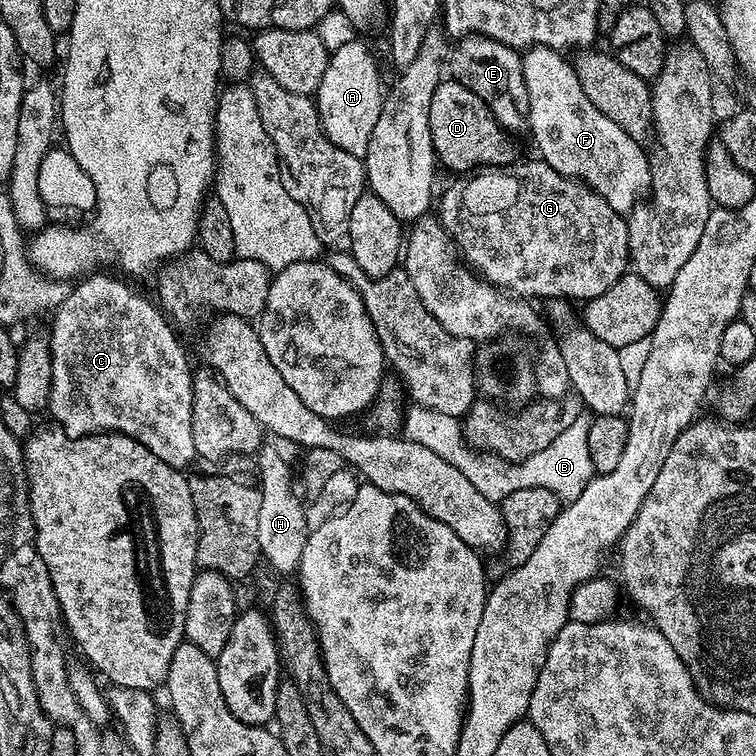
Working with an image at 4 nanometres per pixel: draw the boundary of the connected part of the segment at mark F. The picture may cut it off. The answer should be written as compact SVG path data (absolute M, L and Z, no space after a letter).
M533 45L531 48L527 49L522 56L522 64L523 64L523 76L528 92L528 100L529 100L529 110L528 110L528 132L531 132L534 142L539 150L537 152L541 159L545 164L548 164L552 169L558 170L560 174L563 176L568 176L572 179L577 179L588 185L588 187L595 190L596 193L599 194L600 197L603 198L604 201L607 202L608 205L614 209L615 212L619 212L621 214L626 214L632 210L640 201L641 198L649 191L651 184L651 170L650 170L650 162L649 155L647 151L644 149L641 150L641 143L636 141L634 138L630 137L630 134L626 132L626 130L622 130L620 126L616 122L610 120L610 118L606 117L602 111L598 110L596 106L594 106L593 102L591 102L590 98L587 97L586 92L582 89L581 82L578 80L577 72L575 69L575 65L570 61L566 61L563 57L564 54L560 53L557 49L550 47L542 47L540 45Z

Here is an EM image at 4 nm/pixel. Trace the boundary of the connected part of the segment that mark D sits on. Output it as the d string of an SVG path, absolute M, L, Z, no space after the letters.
M448 82L442 88L444 104L430 106L430 134L437 161L456 174L468 174L481 166L510 164L517 159L516 144L507 131L500 127L486 102L466 86Z

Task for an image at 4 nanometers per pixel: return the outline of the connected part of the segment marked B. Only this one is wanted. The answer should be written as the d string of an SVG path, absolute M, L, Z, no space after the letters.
M417 404L415 406L409 407L409 412L406 411L402 416L402 425L404 424L404 429L402 429L402 435L406 439L412 439L414 442L420 442L423 446L426 446L427 449L434 450L435 454L438 454L439 457L444 458L446 462L450 463L452 466L456 466L458 470L462 471L466 474L467 481L471 483L479 491L481 494L486 494L486 498L490 498L491 500L495 500L497 502L503 501L504 497L510 495L514 490L522 490L523 488L545 488L546 490L550 490L557 496L561 502L567 502L569 500L573 500L574 498L578 498L578 494L582 494L582 490L590 481L592 481L592 477L594 475L594 471L592 469L592 464L590 460L590 453L587 446L587 430L589 421L587 419L581 418L574 422L574 426L569 426L567 430L562 430L562 434L558 434L558 438L554 438L554 442L550 442L550 446L546 446L544 450L538 450L533 456L528 456L525 460L519 462L513 462L511 460L503 460L501 456L491 455L483 450L477 450L468 443L468 441L464 437L464 429L462 427L461 421L457 419L457 417L451 416L450 414L440 414L438 410L432 410L427 408L426 406L422 406L421 404Z

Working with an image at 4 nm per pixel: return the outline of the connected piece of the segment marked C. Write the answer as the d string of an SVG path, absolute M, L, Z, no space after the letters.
M88 274L79 282L73 283L70 294L61 305L51 313L52 333L46 336L50 353L50 379L48 381L48 402L46 412L49 412L58 425L59 431L65 436L73 438L78 436L91 436L97 432L120 432L123 436L134 438L142 442L152 454L162 458L172 468L187 469L191 460L197 459L194 450L194 426L192 425L192 374L193 365L188 365L188 356L180 345L177 329L173 327L167 316L155 303L152 304L140 292L135 292L128 284L115 280L112 276L100 276L101 274Z

